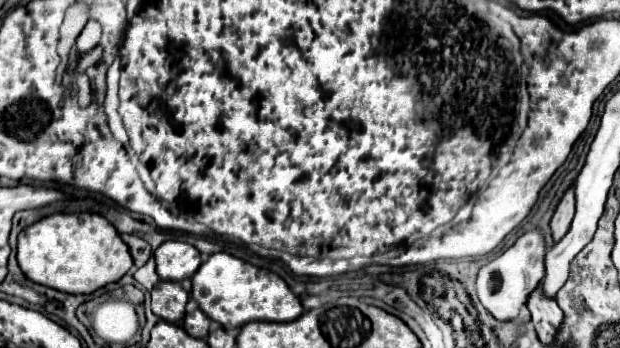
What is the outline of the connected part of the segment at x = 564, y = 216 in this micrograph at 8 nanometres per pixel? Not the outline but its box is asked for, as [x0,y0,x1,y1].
[550,190,574,242]

